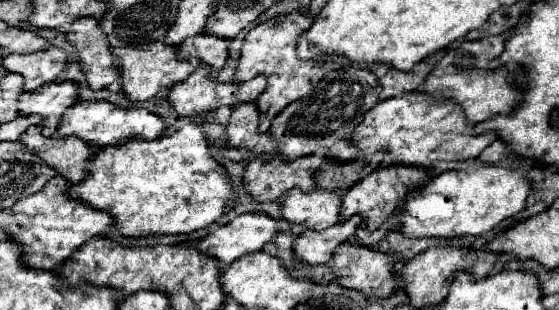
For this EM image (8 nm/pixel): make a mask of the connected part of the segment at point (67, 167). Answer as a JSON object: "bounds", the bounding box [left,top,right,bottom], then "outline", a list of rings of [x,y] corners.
{"bounds":[19,126,101,184],"outline":[[[31,126],[19,140],[25,142],[33,154],[49,162],[61,176],[65,176],[71,184],[81,182],[87,176],[89,162],[101,150],[99,146],[89,146],[79,136],[65,136],[65,138],[45,138],[41,134],[41,126]]]}

